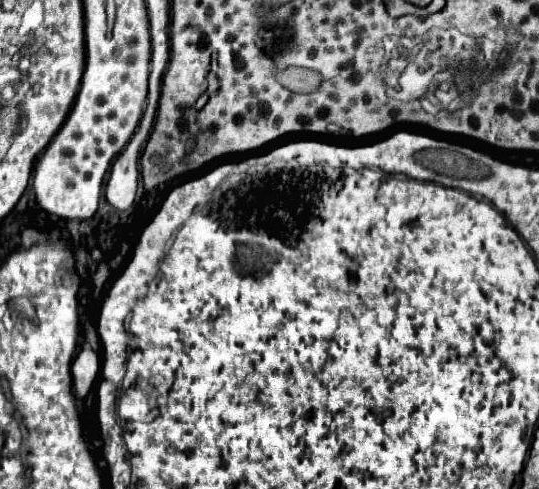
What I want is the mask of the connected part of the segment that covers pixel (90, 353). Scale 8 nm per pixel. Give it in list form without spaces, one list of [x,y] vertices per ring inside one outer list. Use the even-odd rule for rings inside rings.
[[[84,348],[78,352],[78,356],[72,362],[72,382],[74,390],[80,398],[84,398],[96,380],[96,374],[100,370],[100,360],[92,348]]]

